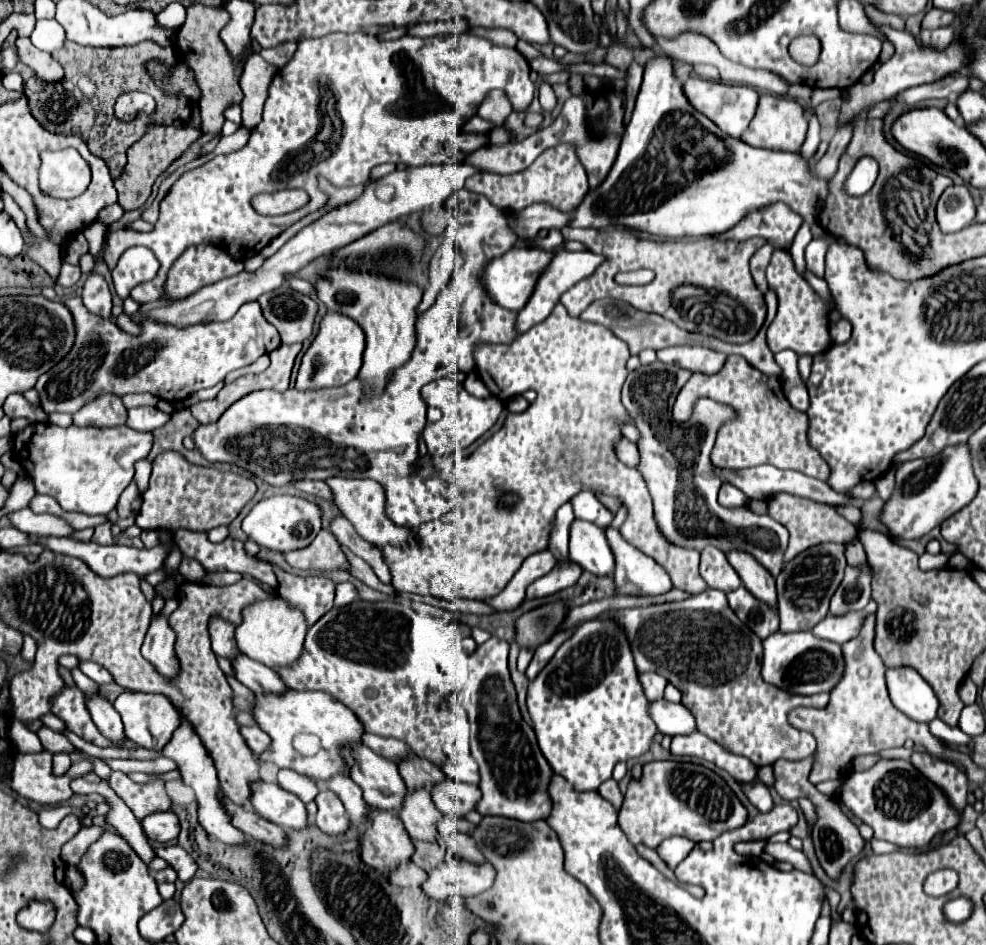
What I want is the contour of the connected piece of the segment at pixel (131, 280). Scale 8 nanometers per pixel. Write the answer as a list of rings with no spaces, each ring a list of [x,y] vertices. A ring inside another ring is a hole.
[[[143,246],[129,248],[121,254],[115,270],[113,270],[113,284],[117,294],[125,300],[129,292],[147,280],[153,280],[159,270],[159,262],[153,252]]]

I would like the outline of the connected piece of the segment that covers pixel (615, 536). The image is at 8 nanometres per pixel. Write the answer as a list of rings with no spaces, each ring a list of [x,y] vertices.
[[[605,528],[609,548],[615,556],[613,578],[617,594],[633,596],[657,596],[671,590],[671,578],[649,556],[633,548],[617,528]]]

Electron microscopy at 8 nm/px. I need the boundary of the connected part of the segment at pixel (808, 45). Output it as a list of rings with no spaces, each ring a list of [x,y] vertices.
[[[799,36],[799,38],[795,38],[795,40],[791,42],[789,52],[791,52],[791,56],[793,56],[799,64],[811,66],[811,64],[817,62],[817,58],[819,58],[821,44],[819,44],[819,40],[813,38],[813,36]]]

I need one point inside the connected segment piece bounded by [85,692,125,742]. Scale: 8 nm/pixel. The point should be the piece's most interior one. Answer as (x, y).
(103, 715)

